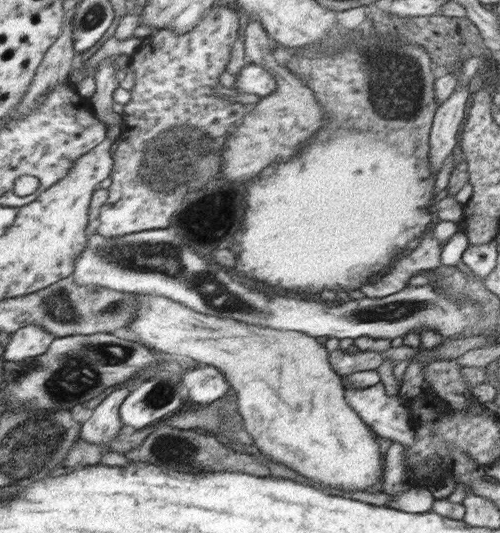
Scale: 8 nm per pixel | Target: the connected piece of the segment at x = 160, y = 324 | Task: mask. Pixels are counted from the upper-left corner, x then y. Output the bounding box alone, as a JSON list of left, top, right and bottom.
[126,294,382,492]

